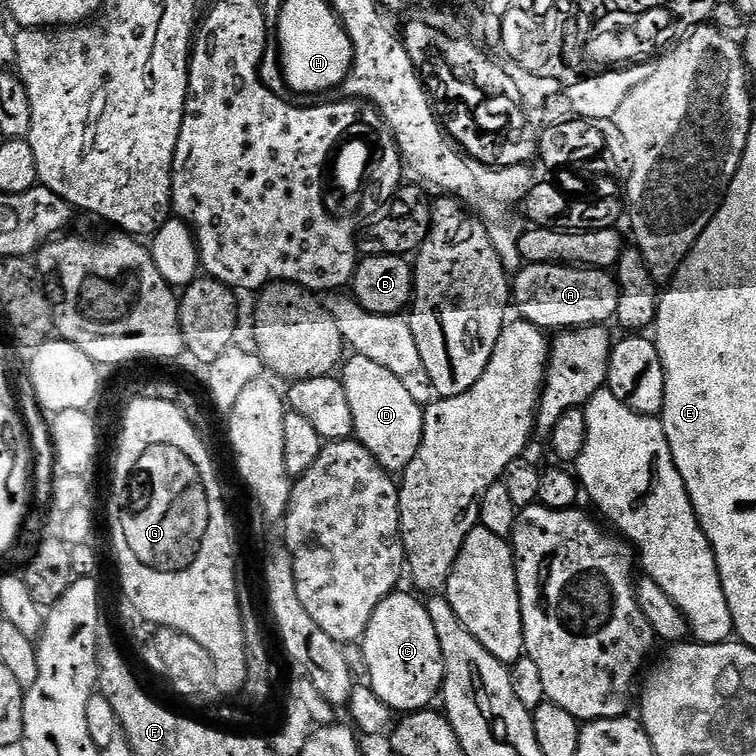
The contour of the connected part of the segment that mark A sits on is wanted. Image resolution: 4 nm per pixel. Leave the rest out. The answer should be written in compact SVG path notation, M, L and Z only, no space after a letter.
M568 263L529 264L515 273L510 284L510 296L519 319L528 320L534 326L545 330L567 330L588 328L592 324L607 325L615 317L620 297L619 283L611 271L603 268L573 266Z

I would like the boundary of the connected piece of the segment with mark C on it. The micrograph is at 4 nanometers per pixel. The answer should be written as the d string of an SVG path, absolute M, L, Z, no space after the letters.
M391 592L366 626L364 639L364 664L368 667L367 683L378 694L386 707L396 714L407 714L427 709L432 699L441 695L444 686L444 664L438 634L427 612L423 599L415 600L408 592Z

